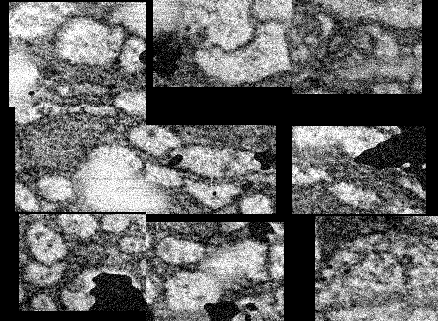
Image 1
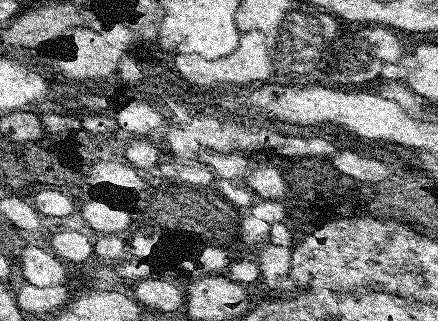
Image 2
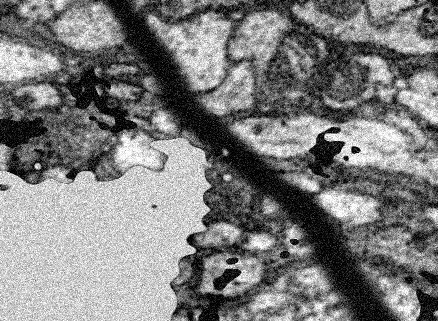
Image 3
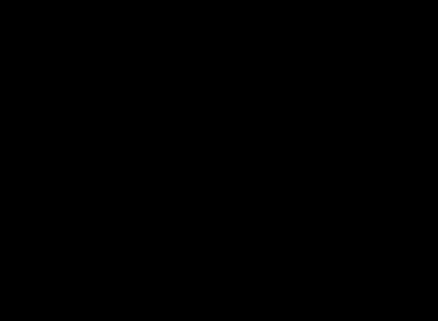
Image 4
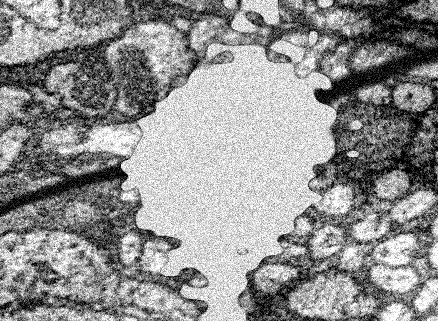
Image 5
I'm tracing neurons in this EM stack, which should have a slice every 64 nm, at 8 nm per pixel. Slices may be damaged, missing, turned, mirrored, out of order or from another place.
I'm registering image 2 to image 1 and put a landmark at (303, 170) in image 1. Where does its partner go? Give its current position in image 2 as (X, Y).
(305, 140)

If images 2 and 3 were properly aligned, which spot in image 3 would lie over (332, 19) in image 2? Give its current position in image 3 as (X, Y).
(328, 42)

